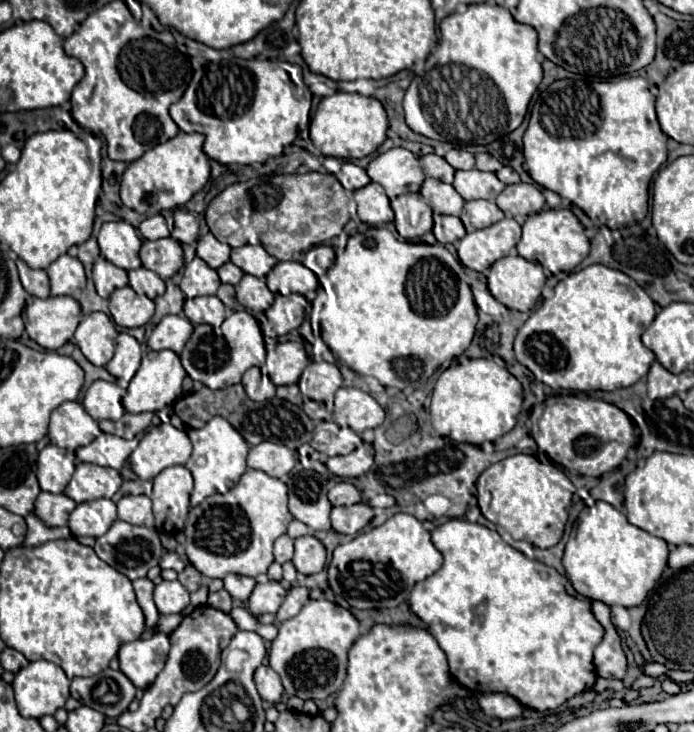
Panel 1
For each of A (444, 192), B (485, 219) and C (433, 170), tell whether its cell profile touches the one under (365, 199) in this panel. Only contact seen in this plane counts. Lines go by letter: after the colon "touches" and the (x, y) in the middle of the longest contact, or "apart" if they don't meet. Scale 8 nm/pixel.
A: apart
B: apart
C: apart

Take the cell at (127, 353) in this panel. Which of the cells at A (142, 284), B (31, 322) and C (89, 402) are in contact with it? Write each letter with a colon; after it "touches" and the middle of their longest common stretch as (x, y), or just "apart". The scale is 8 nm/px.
A: apart
B: apart
C: touches (119, 384)

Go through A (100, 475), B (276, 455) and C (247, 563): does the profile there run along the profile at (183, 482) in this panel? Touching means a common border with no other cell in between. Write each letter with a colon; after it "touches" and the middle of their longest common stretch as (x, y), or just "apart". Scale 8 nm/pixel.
A: apart
B: apart
C: touches (185, 519)

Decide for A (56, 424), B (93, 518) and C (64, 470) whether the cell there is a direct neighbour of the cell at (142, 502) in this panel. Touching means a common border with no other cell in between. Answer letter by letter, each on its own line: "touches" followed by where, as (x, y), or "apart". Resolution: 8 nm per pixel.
A: apart
B: touches (116, 509)
C: apart

